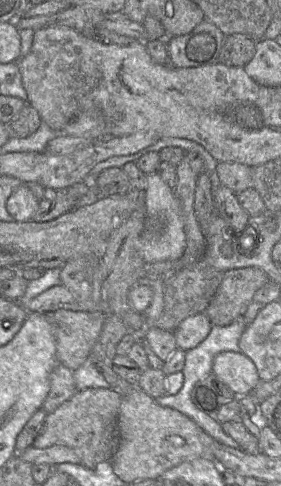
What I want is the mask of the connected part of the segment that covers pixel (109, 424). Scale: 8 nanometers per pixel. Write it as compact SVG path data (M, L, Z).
M87 388L77 390L66 402L45 418L33 447L44 449L53 445L63 445L73 449L81 464L95 469L101 462L111 462L119 443L117 417L122 394L112 388Z

